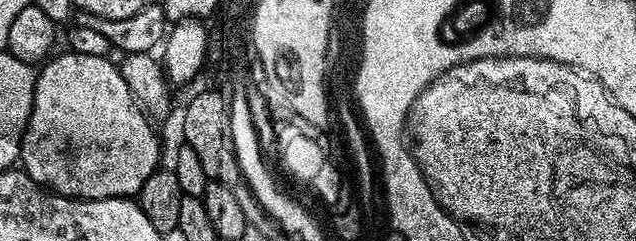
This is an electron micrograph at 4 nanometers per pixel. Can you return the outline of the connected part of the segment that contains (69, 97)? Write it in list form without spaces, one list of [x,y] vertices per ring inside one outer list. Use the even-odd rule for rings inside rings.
[[[64,51],[40,66],[33,88],[33,110],[21,139],[20,168],[42,189],[83,201],[128,197],[140,193],[143,183],[157,168],[163,152],[162,138],[154,122],[137,106],[120,68],[109,57]]]

